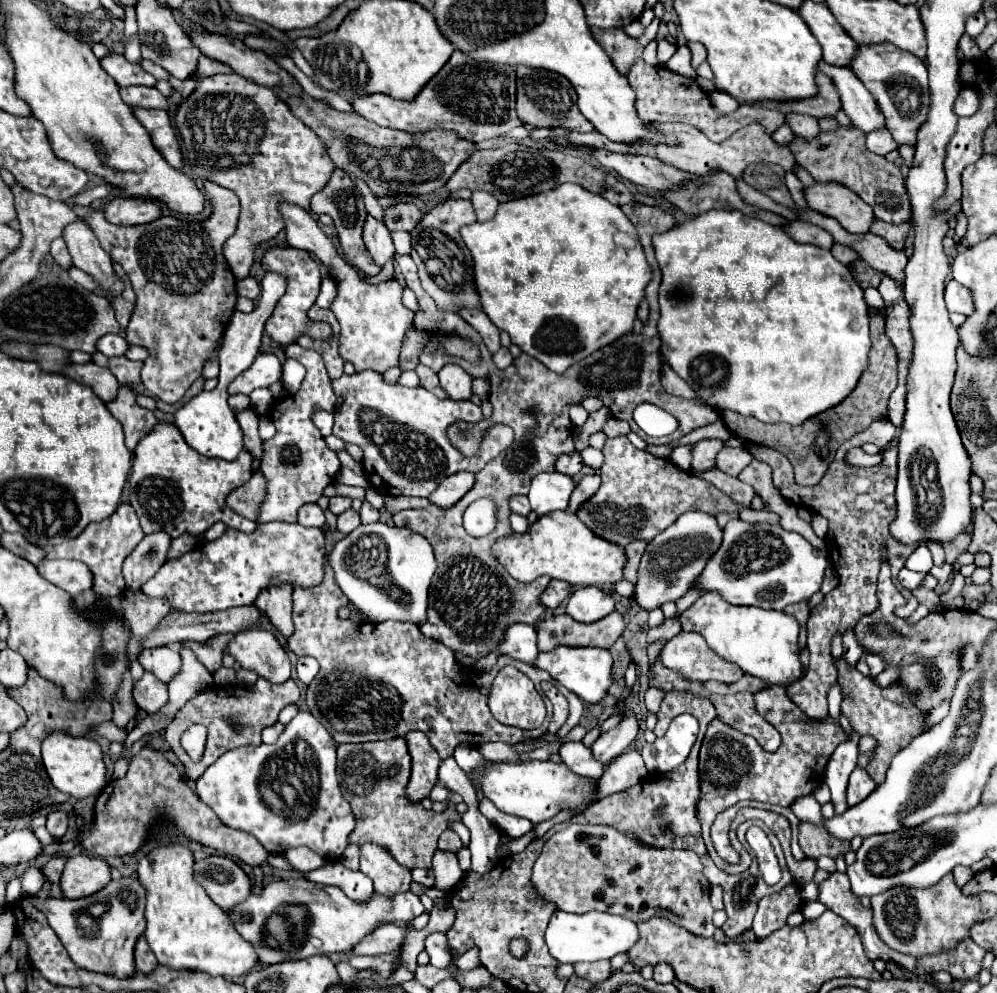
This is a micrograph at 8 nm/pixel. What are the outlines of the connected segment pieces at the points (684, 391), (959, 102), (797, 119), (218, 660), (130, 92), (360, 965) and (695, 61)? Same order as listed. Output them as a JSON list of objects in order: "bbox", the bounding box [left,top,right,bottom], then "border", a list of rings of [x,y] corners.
[{"bbox":[662,363,706,405],"border":[[[666,363],[662,365],[662,385],[670,395],[676,395],[676,397],[682,397],[682,399],[694,399],[694,401],[706,405],[706,401],[698,399],[696,393],[670,367],[666,367]]]},{"bbox":[954,87,978,117],"border":[[[962,87],[960,93],[958,93],[958,99],[956,99],[956,105],[954,105],[954,113],[958,117],[968,117],[968,115],[974,115],[978,111],[978,93],[971,87]]]},{"bbox":[786,113,820,141],"border":[[[788,113],[786,123],[792,127],[792,131],[798,137],[802,137],[806,141],[812,141],[816,135],[820,135],[820,127],[818,127],[818,121],[814,117],[800,115],[800,113]]]},{"bbox":[184,633,234,673],"border":[[[224,633],[224,635],[216,635],[216,637],[212,637],[212,639],[208,639],[206,643],[186,641],[184,645],[190,647],[190,649],[196,653],[198,661],[200,661],[208,671],[214,673],[216,669],[220,669],[220,665],[222,665],[222,651],[226,649],[226,645],[228,645],[228,641],[230,641],[232,637],[234,637],[232,633]]]},{"bbox":[120,87,168,109],"border":[[[124,87],[120,95],[126,105],[142,109],[168,109],[166,97],[154,87]]]},{"bbox":[348,949,402,977],"border":[[[396,949],[396,951],[392,951],[388,955],[380,955],[380,957],[356,957],[356,955],[348,955],[348,961],[356,969],[372,969],[378,975],[388,977],[390,975],[390,967],[392,967],[394,961],[400,959],[400,953],[402,953],[402,949]]]},{"bbox":[688,43,706,67],"border":[[[688,43],[692,51],[692,67],[698,67],[702,61],[706,61],[706,49],[700,43]]]}]

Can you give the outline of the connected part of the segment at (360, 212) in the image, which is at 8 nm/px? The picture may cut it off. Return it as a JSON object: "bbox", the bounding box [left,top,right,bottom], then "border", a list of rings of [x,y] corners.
{"bbox":[312,169,382,277],"border":[[[336,169],[334,175],[332,175],[332,179],[328,181],[328,185],[326,185],[320,193],[316,193],[316,195],[312,197],[312,211],[314,211],[316,215],[326,213],[326,215],[330,215],[330,217],[334,219],[334,227],[338,229],[340,245],[342,245],[342,251],[344,251],[348,263],[356,265],[356,269],[360,269],[366,277],[376,277],[376,275],[380,275],[382,267],[372,261],[372,255],[368,253],[368,249],[366,249],[366,245],[364,245],[364,241],[362,241],[362,225],[364,225],[364,219],[366,219],[366,215],[368,215],[368,213],[366,213],[366,207],[364,207],[364,199],[362,199],[362,195],[356,191],[354,181],[352,181],[342,169]]]}

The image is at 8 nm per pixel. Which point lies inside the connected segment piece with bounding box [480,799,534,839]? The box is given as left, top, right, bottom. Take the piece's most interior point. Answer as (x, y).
(514, 827)

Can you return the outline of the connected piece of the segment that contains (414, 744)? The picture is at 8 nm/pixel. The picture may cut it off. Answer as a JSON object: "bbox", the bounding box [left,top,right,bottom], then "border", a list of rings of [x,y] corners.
{"bbox":[406,731,440,803],"border":[[[412,731],[406,735],[406,741],[412,755],[412,775],[408,781],[406,797],[408,801],[420,803],[424,797],[430,797],[430,791],[436,785],[440,761],[436,749],[432,749],[432,743],[424,733]]]}

